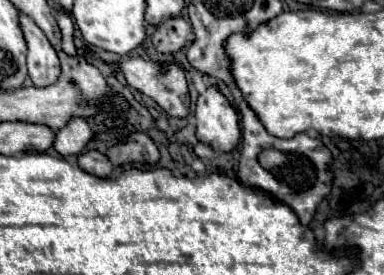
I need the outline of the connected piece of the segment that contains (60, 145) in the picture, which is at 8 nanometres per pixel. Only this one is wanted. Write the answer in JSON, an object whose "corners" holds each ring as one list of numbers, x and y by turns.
{"corners":[[73,116,63,128,57,130,53,146,61,156,79,154,83,150,83,146,91,140,91,136,93,136,93,132,91,132,89,124,85,122,85,118]]}

